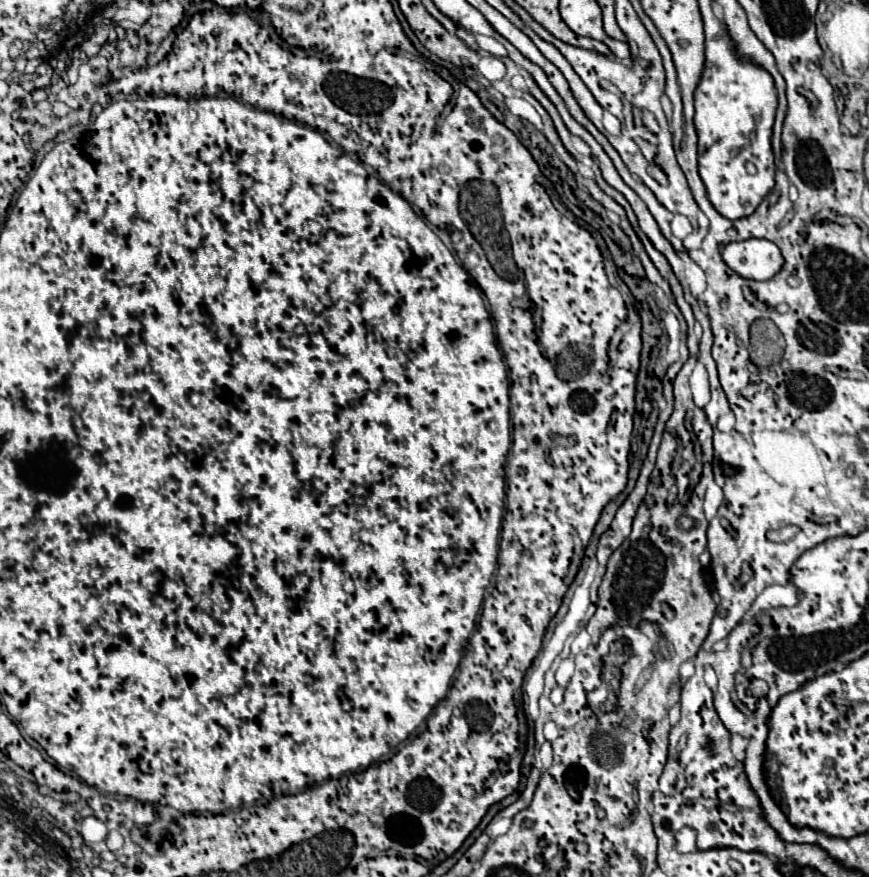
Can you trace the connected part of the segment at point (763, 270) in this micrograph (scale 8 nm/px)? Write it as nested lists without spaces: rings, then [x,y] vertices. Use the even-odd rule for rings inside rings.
[[[759,238],[727,244],[722,258],[733,272],[749,280],[769,280],[783,266],[781,250],[773,242]]]

